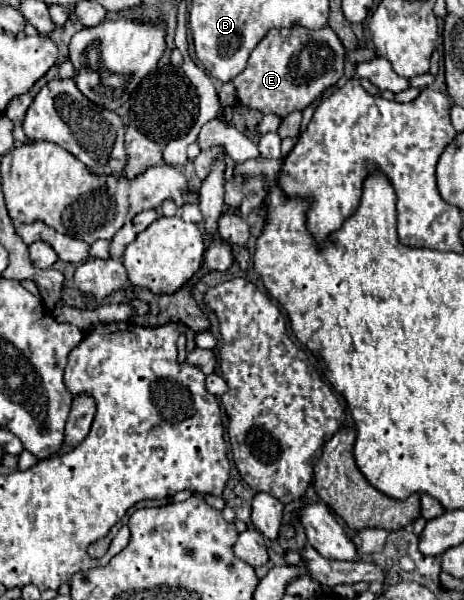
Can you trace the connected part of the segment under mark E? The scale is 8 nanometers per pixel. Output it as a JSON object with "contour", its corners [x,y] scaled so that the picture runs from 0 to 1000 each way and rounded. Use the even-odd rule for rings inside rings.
{"contour":[[[631,42],[619,48],[584,48],[554,72],[532,98],[532,112],[502,132],[515,168],[563,188],[614,195],[631,185],[653,185],[700,148],[722,142],[739,125],[744,82],[713,45],[688,52]]]}

